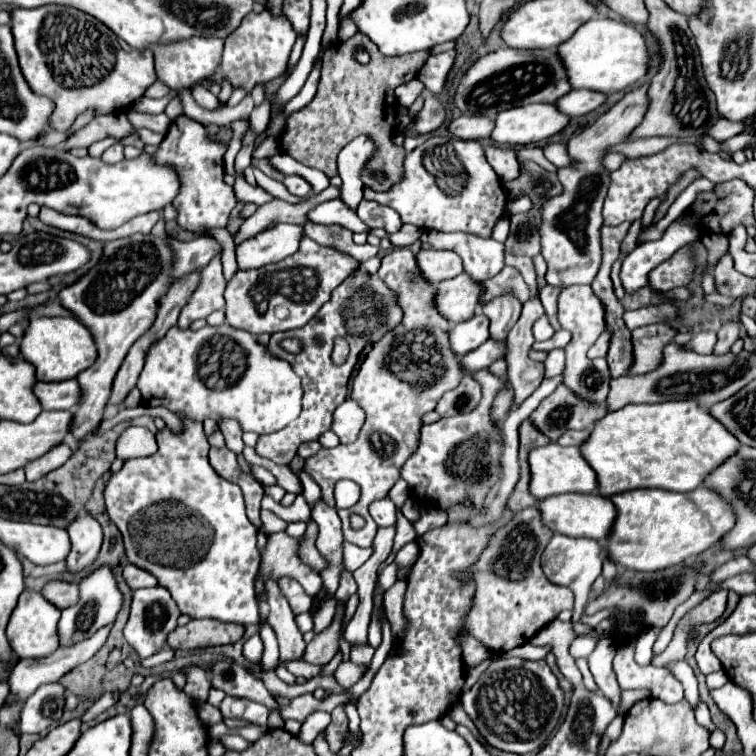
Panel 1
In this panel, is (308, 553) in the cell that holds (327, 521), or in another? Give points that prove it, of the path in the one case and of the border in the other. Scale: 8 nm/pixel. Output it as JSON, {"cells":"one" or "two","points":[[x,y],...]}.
{"cells":"two","points":[[311,519],[314,519],[318,529],[317,538],[314,540],[317,553],[320,553],[321,559],[325,561],[325,567],[319,573]]}

